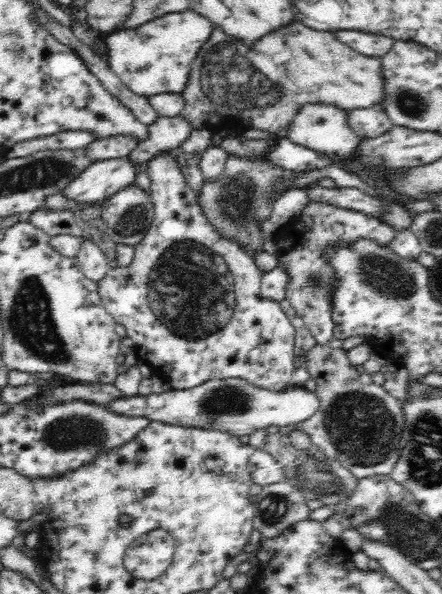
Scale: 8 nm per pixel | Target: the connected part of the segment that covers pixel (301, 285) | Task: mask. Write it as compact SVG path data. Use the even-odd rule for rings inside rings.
M311 201L301 211L299 216L291 219L282 229L279 229L275 236L275 243L277 247L276 256L278 266L285 268L288 276L287 300L295 309L296 314L299 314L303 322L310 330L311 335L318 344L326 345L329 341L335 338L334 328L335 323L332 319L332 306L330 296L332 295L332 288L336 283L334 278L333 267L326 261L324 252L329 245L336 245L337 243L354 243L357 239L367 238L377 241L383 247L389 246L390 242L396 235L393 226L389 225L387 221L381 221L377 217L368 215L364 212L359 212L348 208L339 208L335 205L327 204L325 202Z

